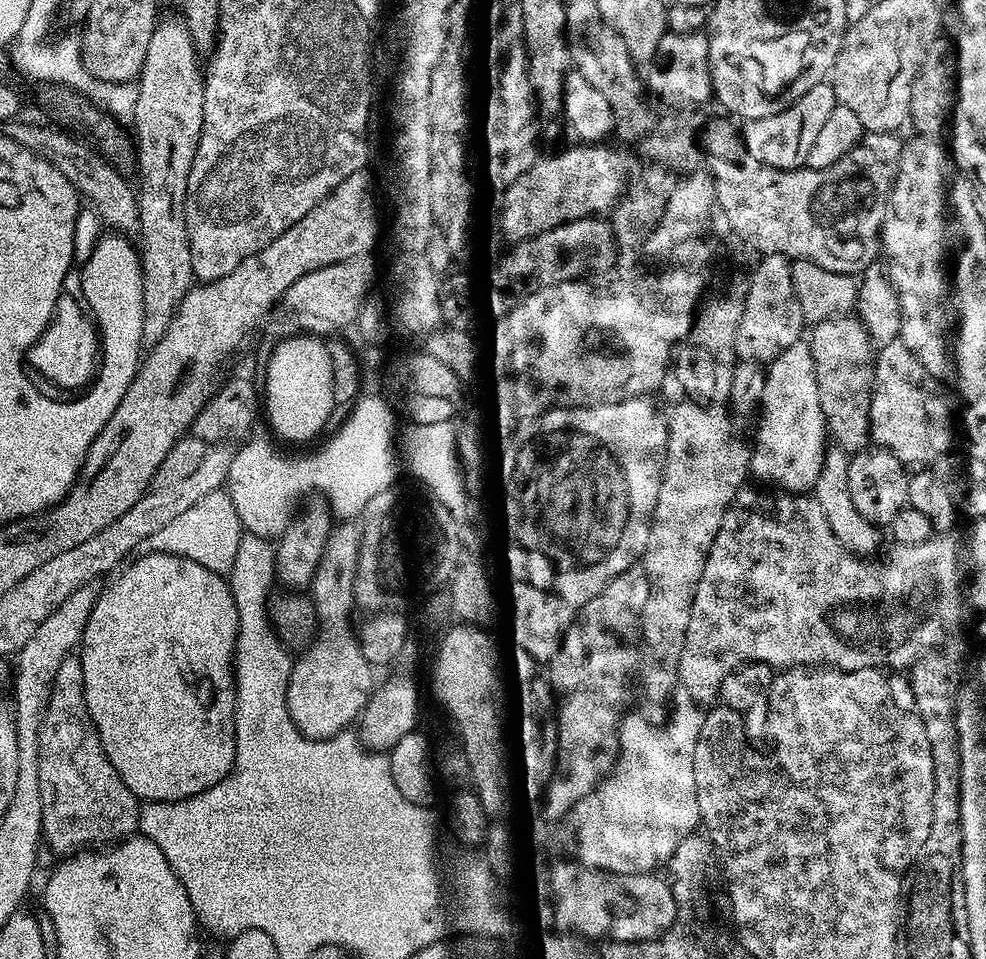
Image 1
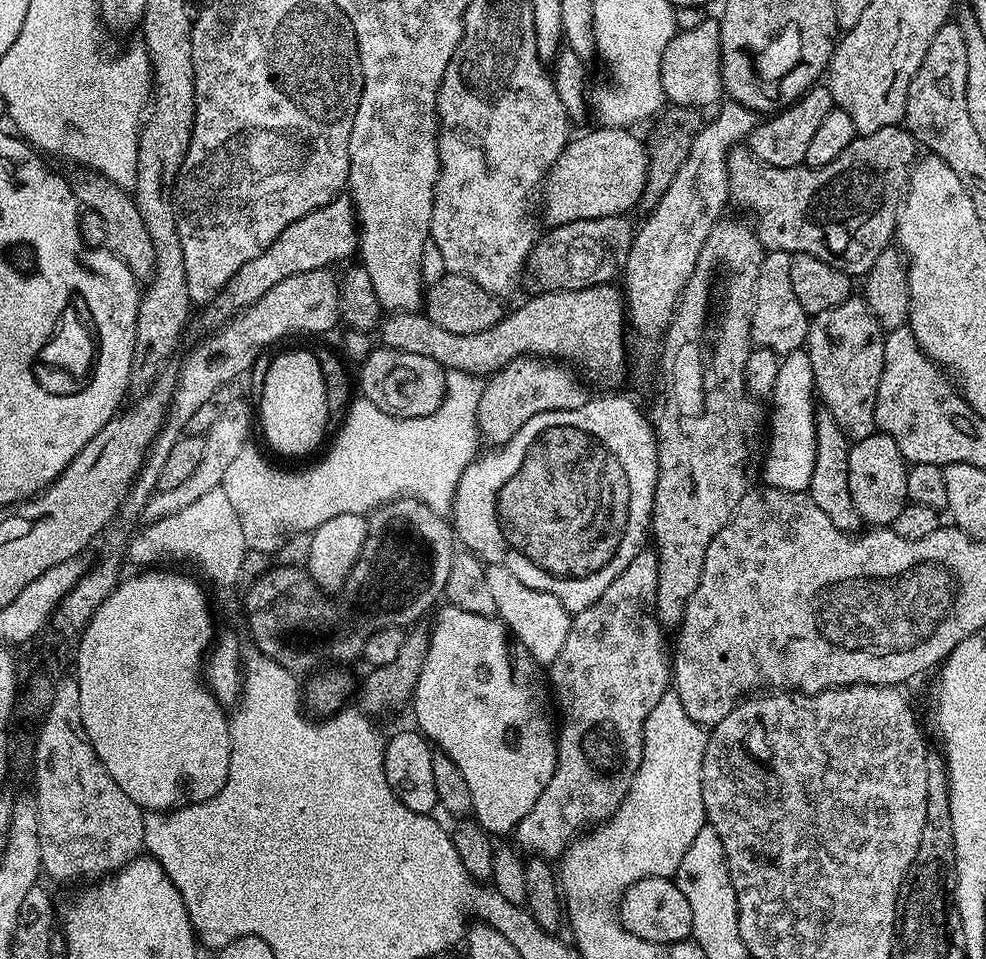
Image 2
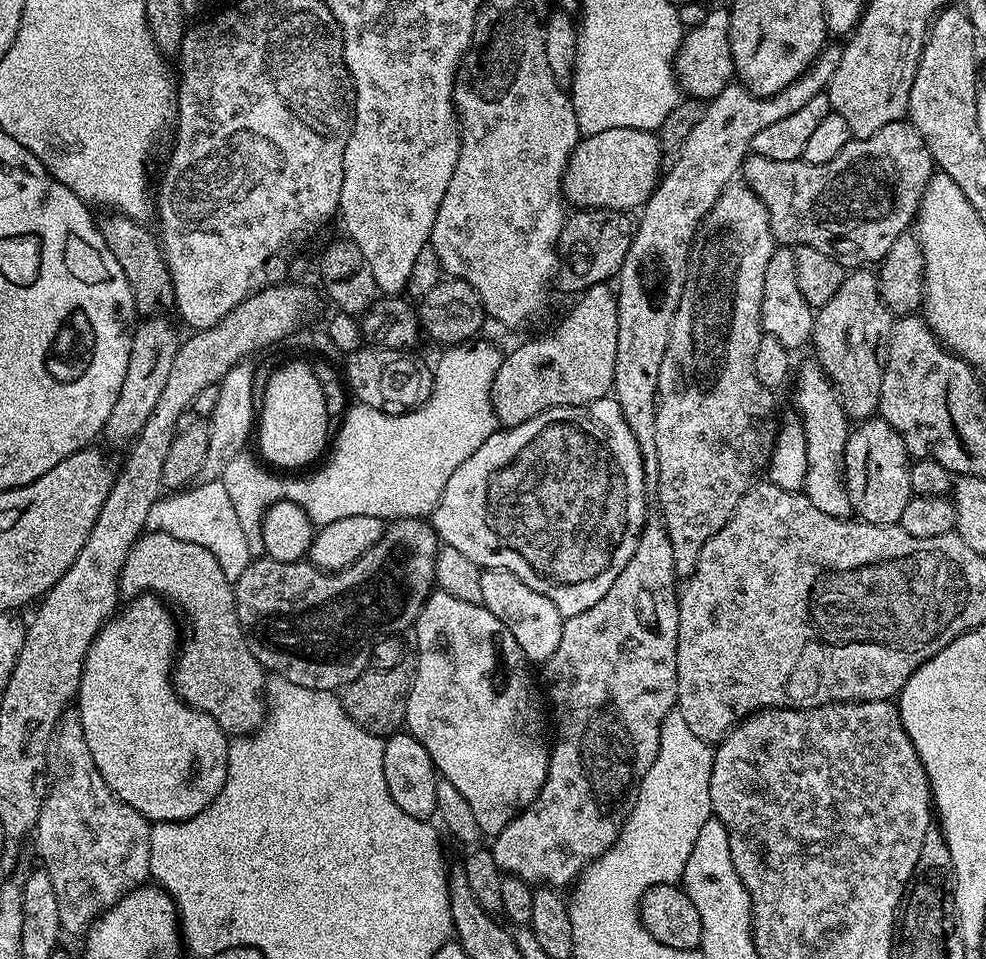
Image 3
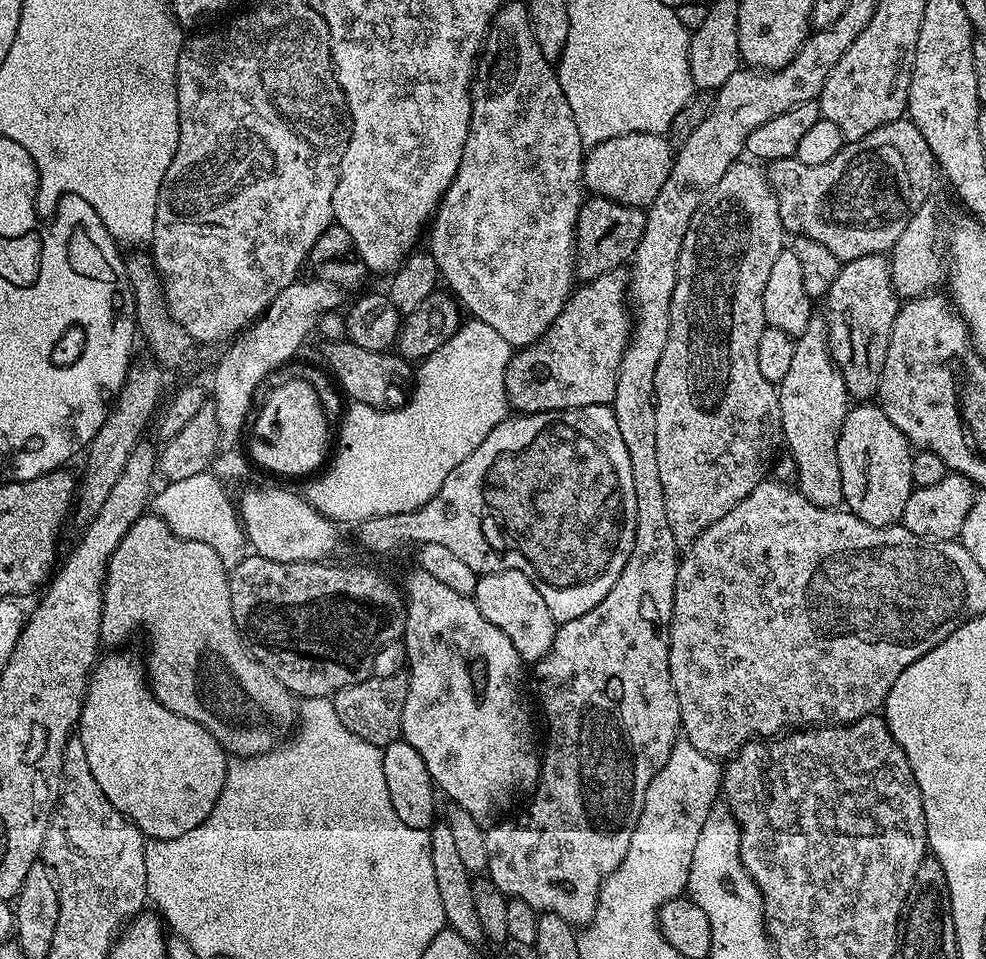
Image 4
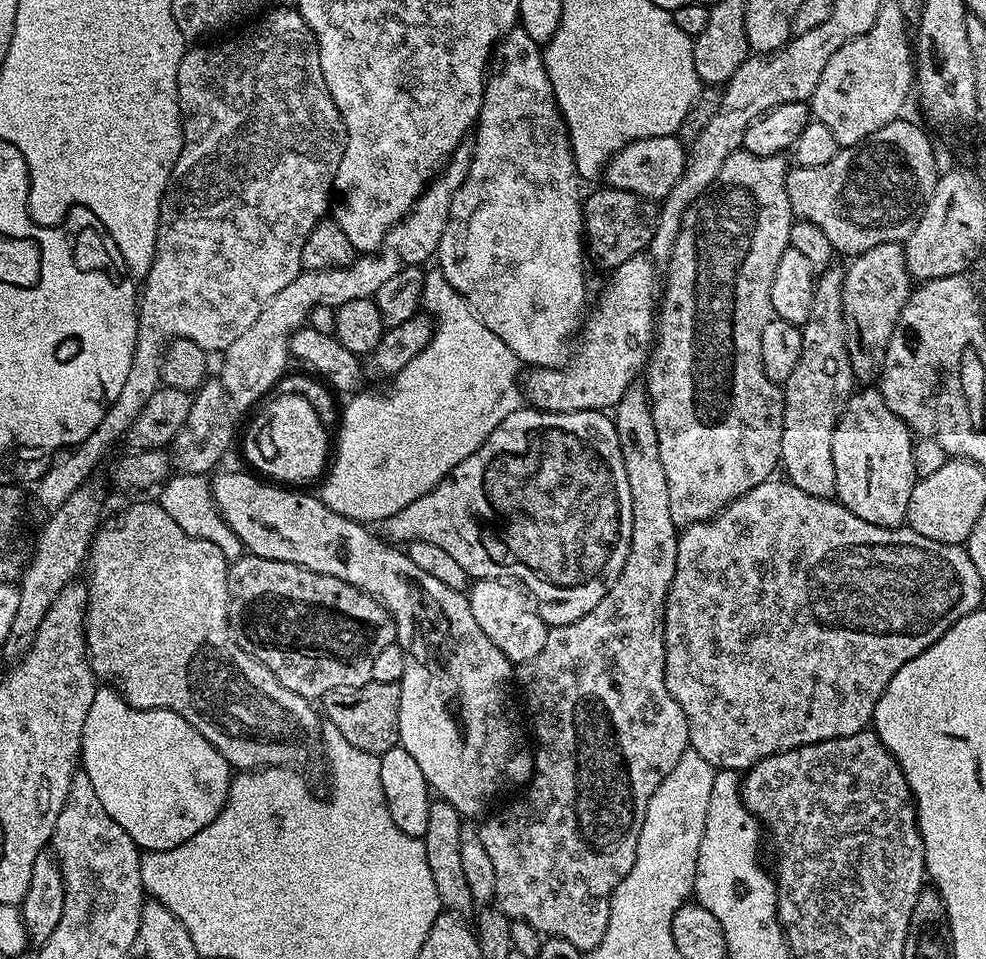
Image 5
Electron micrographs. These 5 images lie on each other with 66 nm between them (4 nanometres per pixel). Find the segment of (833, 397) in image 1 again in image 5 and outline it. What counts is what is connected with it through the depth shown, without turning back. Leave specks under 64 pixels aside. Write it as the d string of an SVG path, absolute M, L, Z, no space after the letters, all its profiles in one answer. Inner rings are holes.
M883 244L851 257L844 271L842 306L844 307L844 333L846 350L850 358L852 375L861 385L868 386L884 369L884 348L890 346L890 334L912 295L914 281L908 272L904 249L900 244Z

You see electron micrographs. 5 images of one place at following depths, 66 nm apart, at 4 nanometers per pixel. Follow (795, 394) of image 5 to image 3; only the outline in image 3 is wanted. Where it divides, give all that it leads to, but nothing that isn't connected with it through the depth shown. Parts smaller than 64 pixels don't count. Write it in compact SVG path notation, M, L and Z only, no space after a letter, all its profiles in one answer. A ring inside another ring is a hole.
M808 358L799 368L800 365L794 372L796 408L800 411L798 419L806 434L806 478L802 491L810 498L810 502L814 502L814 506L818 506L818 510L822 510L822 514L847 520L853 515L852 502L844 481L844 459L850 421L836 388L815 359Z

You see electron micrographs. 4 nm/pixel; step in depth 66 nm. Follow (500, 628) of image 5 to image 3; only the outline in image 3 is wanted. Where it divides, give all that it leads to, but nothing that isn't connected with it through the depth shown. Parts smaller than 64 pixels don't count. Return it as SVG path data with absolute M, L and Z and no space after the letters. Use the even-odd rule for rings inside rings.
M485 568L482 571L482 600L485 608L494 614L514 634L518 646L527 654L529 661L543 662L558 650L558 641L562 639L562 626L565 617L561 616L558 606L546 598L546 594L538 594L522 578L505 572L503 568Z

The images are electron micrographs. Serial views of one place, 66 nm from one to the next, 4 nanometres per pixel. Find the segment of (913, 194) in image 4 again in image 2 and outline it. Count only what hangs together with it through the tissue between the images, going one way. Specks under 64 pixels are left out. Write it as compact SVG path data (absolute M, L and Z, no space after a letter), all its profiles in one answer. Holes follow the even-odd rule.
M900 124L857 135L834 162L826 162L826 166L817 168L771 168L747 146L737 146L728 152L728 194L753 216L756 237L768 252L810 254L822 258L822 262L830 262L830 266L853 278L860 278L872 269L874 258L893 243L896 218L902 208L908 176L917 159L916 139Z

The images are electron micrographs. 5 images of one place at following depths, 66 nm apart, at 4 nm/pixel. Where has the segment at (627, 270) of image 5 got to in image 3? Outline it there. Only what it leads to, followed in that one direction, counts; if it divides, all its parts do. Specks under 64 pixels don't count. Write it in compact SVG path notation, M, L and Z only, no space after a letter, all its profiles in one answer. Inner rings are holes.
M607 283L596 284L579 293L552 336L528 340L501 359L492 383L492 409L503 427L513 428L551 408L583 408L590 402L605 399L612 392L618 358L618 306L615 291L608 287Z

